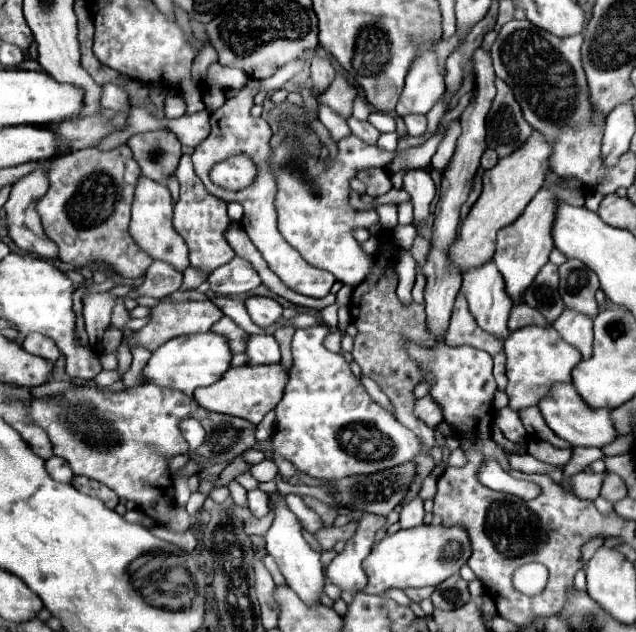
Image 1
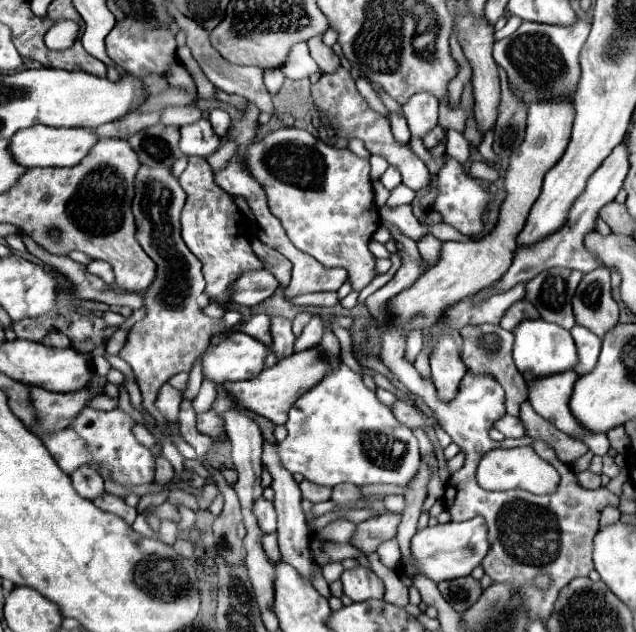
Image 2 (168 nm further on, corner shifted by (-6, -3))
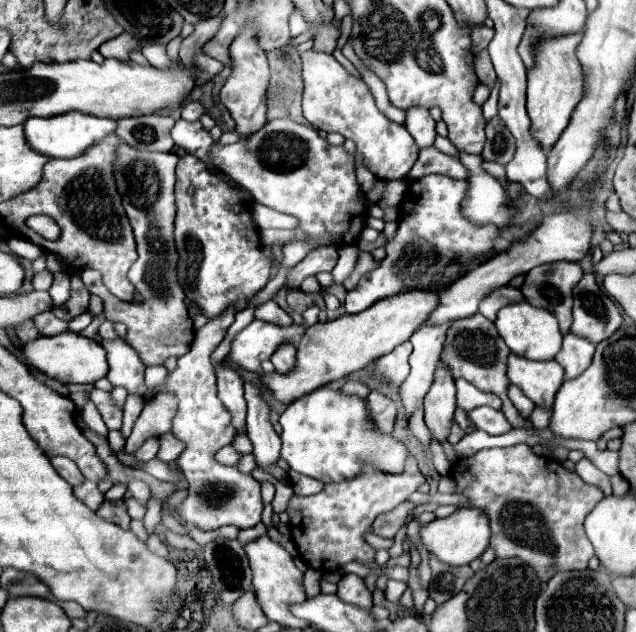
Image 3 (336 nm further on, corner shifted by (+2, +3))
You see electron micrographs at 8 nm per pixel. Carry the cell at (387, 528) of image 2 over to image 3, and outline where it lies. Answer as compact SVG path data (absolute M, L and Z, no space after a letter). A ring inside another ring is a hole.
M408 501L408 503L402 503L400 507L396 507L394 511L386 513L386 515L380 515L380 517L376 519L376 523L372 525L372 531L374 531L376 535L380 535L380 537L394 539L396 533L400 531L400 527L406 523L406 519L408 519L408 515L410 515L410 511L412 511L414 507L416 507L416 505Z

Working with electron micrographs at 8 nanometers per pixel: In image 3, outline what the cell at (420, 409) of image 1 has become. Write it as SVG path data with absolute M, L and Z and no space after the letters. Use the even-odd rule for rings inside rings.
M372 391L366 397L366 403L370 411L370 421L374 423L374 427L380 433L392 433L394 419L396 419L396 405L378 391Z

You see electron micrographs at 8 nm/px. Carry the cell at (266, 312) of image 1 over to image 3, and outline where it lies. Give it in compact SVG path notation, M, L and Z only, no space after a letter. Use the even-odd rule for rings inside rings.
M284 343L284 347L280 347L280 351L276 351L270 361L274 363L274 367L280 375L290 373L296 365L296 347L290 343Z

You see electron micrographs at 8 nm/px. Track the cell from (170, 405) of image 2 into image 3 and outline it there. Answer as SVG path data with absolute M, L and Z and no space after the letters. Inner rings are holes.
M152 365L146 369L146 383L150 389L160 387L160 383L164 383L166 377L168 377L168 371L164 365Z

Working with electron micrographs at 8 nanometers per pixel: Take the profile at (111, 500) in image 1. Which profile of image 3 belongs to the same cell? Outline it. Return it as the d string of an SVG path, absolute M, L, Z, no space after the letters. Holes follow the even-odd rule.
M104 501L102 507L100 507L100 511L98 511L98 515L100 515L102 519L106 519L106 521L118 525L118 527L122 527L124 531L130 529L130 517L128 517L128 513L126 513L124 501L114 501L114 503Z

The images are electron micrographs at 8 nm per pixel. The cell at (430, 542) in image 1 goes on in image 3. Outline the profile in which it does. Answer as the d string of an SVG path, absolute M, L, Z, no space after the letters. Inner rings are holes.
M468 507L468 509L458 509L446 519L434 519L432 523L422 525L420 535L422 535L422 543L426 545L426 549L432 555L436 555L442 563L466 565L486 551L492 531L490 531L488 515L476 507Z

